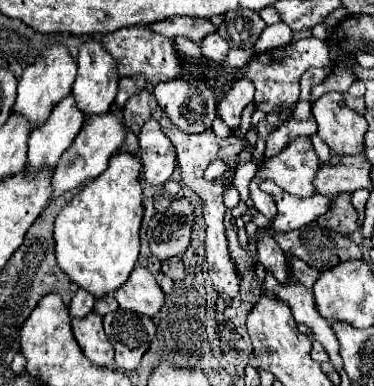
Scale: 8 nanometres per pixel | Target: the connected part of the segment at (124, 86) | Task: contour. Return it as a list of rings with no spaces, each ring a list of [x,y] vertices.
[[[137,76],[137,78],[121,78],[119,80],[119,90],[117,90],[117,98],[115,98],[115,106],[119,110],[123,110],[127,98],[131,98],[133,94],[139,94],[145,88],[145,78]]]

